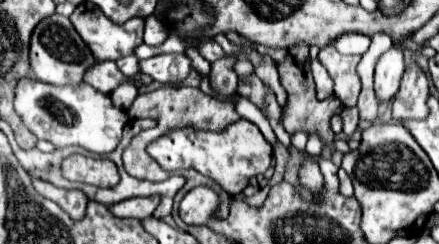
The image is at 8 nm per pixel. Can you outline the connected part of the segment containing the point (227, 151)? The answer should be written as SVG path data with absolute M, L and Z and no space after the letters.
M238 120L220 134L196 132L192 128L172 130L164 138L150 142L146 152L168 172L180 168L194 168L204 176L214 178L228 194L240 194L250 178L264 174L272 166L272 146L264 140L258 126L248 120Z

